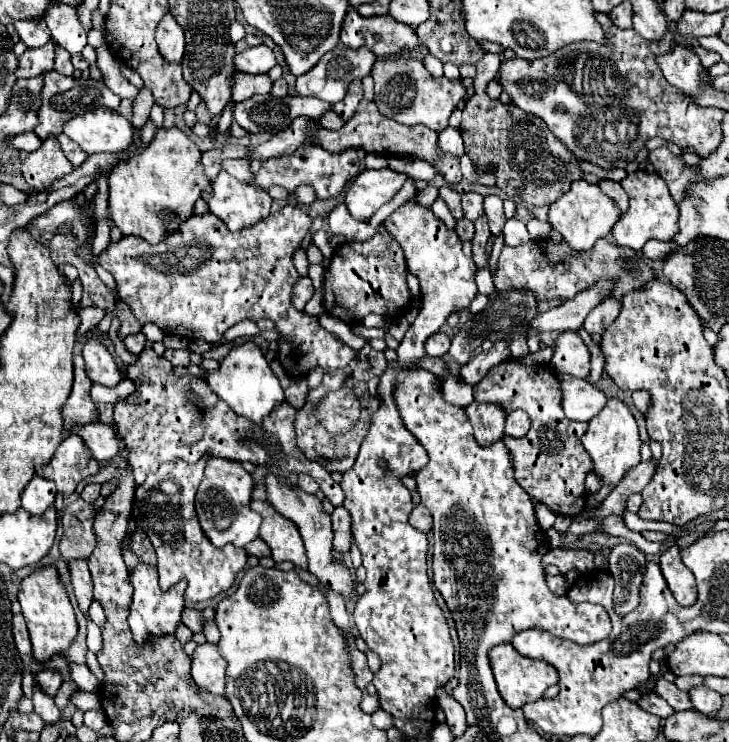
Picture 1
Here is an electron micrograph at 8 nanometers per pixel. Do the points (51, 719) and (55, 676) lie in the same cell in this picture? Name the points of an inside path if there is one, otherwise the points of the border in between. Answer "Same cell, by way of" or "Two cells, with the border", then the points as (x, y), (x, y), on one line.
Two cells, with the border (36, 687), (38, 687), (41, 691), (44, 691), (47, 695), (53, 697)

